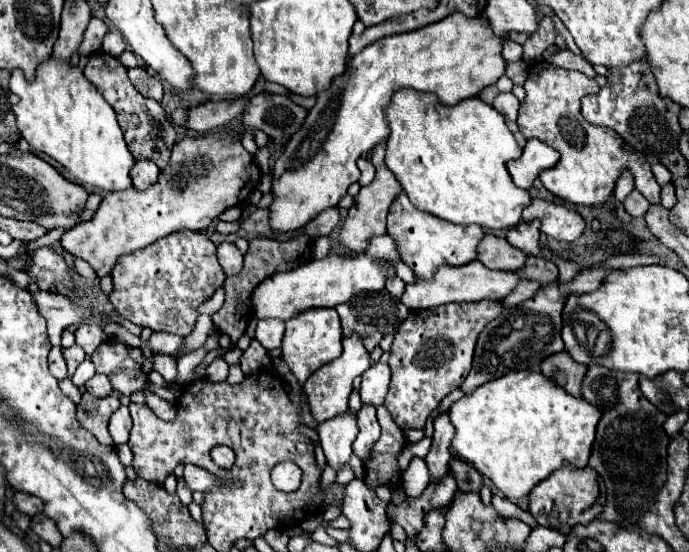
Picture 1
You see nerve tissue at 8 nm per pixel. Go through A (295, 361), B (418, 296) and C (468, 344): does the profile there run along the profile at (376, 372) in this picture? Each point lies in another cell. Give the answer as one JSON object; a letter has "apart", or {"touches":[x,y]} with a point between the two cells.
{"A":"apart","B":"apart","C":{"touches":[388,383]}}

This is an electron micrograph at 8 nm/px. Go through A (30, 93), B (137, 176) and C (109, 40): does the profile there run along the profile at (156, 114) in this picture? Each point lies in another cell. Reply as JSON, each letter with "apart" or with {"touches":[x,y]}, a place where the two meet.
{"A":{"touches":[114,112]},"B":{"touches":[150,160]},"C":{"touches":[109,54]}}

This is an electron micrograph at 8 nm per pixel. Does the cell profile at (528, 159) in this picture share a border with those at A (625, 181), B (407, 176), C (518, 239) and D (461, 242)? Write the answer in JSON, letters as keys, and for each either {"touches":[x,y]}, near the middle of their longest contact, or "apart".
{"A":"apart","B":{"touches":[510,175]},"C":"apart","D":"apart"}

